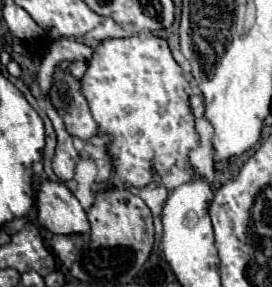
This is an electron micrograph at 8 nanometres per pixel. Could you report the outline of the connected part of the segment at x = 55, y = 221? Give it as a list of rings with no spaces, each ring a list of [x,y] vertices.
[[[42,181],[38,193],[38,221],[56,235],[90,233],[90,221],[80,201],[64,183]]]

